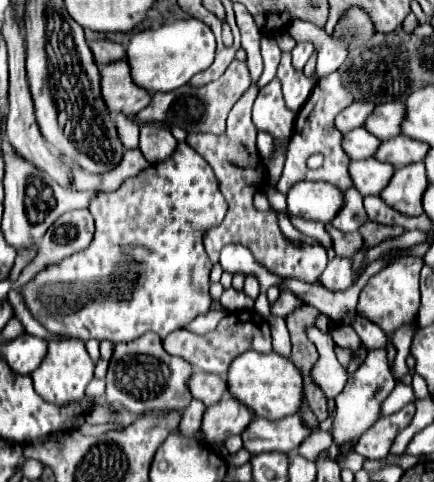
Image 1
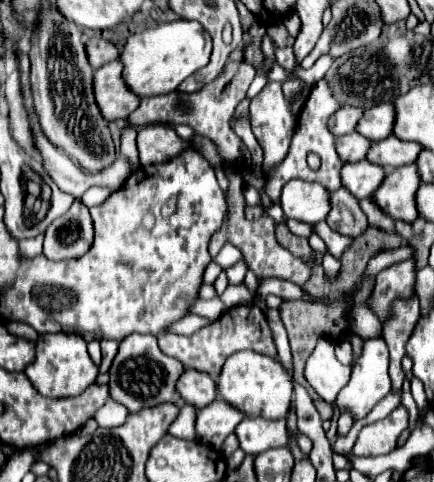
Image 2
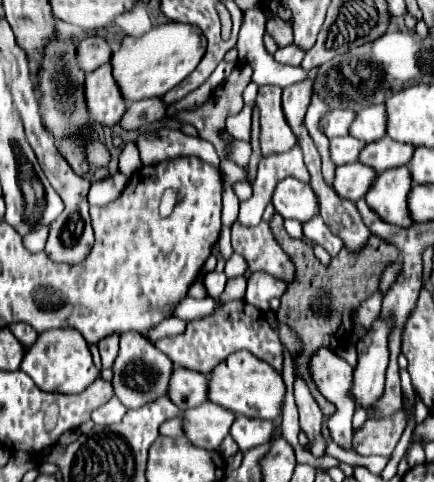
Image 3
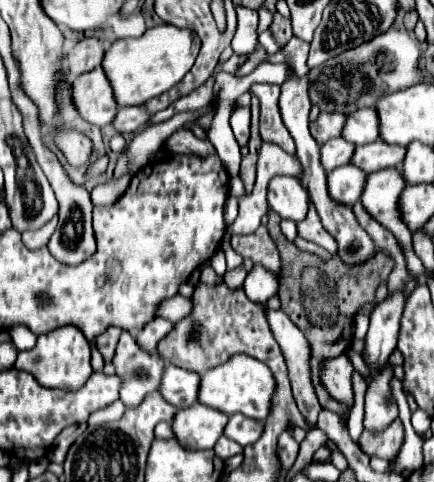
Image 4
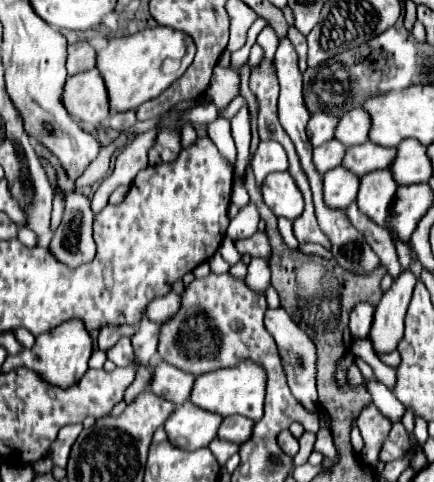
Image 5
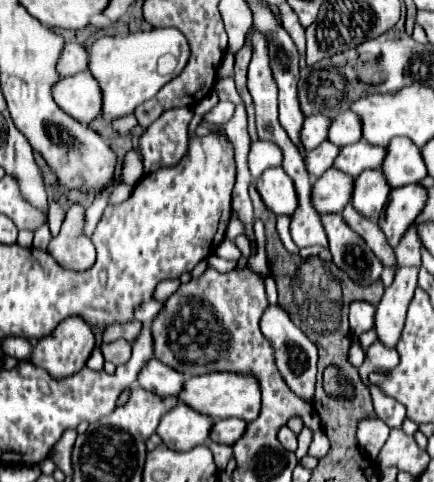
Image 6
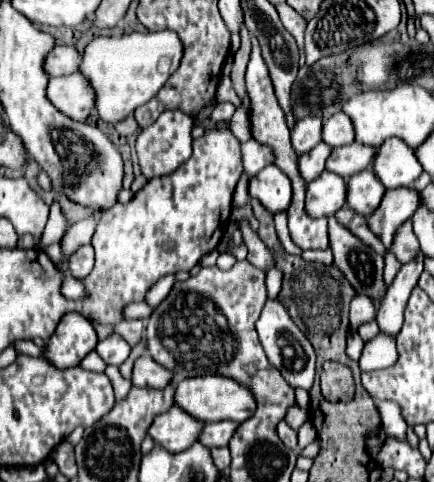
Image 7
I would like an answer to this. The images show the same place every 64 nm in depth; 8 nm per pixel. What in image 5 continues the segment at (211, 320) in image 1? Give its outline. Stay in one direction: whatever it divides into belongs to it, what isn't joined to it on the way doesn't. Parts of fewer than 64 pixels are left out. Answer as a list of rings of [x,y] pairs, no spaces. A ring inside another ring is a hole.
[[[142,320],[138,332],[132,336],[136,358],[140,364],[148,366],[152,360],[156,360],[158,336],[160,336],[160,324],[152,320]]]

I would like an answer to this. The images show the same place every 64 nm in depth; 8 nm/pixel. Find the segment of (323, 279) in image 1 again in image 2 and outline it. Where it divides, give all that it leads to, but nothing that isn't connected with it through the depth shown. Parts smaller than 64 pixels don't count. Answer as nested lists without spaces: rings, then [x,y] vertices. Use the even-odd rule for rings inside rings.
[[[324,254],[322,268],[324,268],[324,274],[328,278],[336,278],[336,274],[340,274],[340,262],[334,256],[330,256],[330,254]]]

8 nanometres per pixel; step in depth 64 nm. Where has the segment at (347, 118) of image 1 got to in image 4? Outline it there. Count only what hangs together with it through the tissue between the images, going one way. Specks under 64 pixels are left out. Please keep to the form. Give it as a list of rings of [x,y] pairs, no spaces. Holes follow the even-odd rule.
[[[322,112],[318,116],[318,120],[314,120],[310,124],[310,132],[318,144],[324,144],[324,142],[340,136],[340,132],[346,124],[346,118],[348,116],[342,112]]]

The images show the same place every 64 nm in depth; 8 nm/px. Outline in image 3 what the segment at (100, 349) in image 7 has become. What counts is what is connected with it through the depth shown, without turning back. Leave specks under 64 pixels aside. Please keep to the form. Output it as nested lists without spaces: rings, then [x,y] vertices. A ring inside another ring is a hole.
[[[126,332],[120,336],[120,352],[112,366],[114,396],[126,408],[132,408],[132,410],[136,410],[144,404],[150,404],[150,402],[158,400],[160,396],[168,394],[168,380],[170,380],[174,368],[176,366],[172,364],[172,360],[168,360],[168,356],[164,356],[158,348],[154,348],[154,344],[150,342],[148,336],[138,334],[138,332]]]

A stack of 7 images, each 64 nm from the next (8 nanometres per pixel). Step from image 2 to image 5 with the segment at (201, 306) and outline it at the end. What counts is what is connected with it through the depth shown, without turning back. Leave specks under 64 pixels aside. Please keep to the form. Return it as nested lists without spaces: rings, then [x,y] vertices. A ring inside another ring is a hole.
[[[170,292],[168,296],[156,298],[152,300],[152,304],[146,310],[146,318],[154,320],[154,322],[164,322],[170,320],[172,316],[176,316],[176,312],[180,310],[180,296],[176,292]]]

